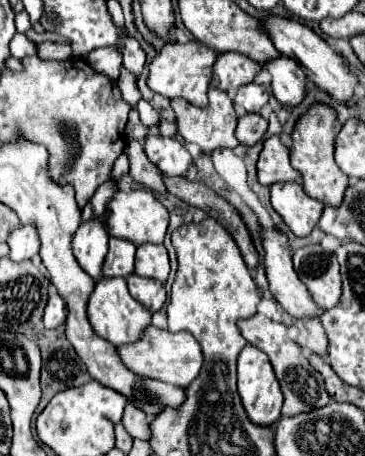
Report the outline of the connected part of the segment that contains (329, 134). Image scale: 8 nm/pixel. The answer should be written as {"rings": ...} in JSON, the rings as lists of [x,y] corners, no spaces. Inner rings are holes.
{"rings":[[[313,103],[295,123],[291,133],[291,165],[301,173],[305,193],[325,205],[339,205],[343,201],[343,193],[347,189],[347,175],[337,167],[333,159],[333,139],[337,129],[337,111],[325,103]]]}

